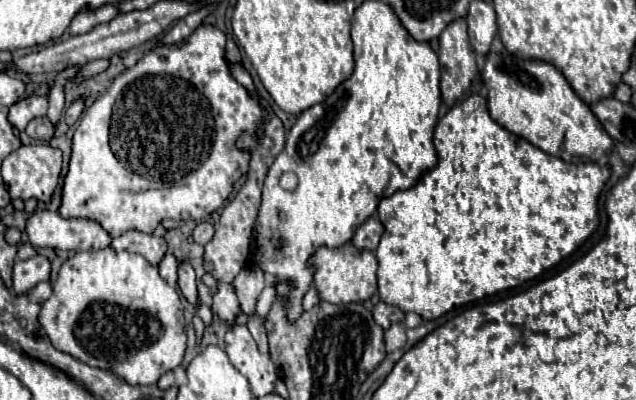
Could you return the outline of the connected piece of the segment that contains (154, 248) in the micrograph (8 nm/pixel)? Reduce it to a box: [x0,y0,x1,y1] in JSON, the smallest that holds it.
[112,229,168,265]

